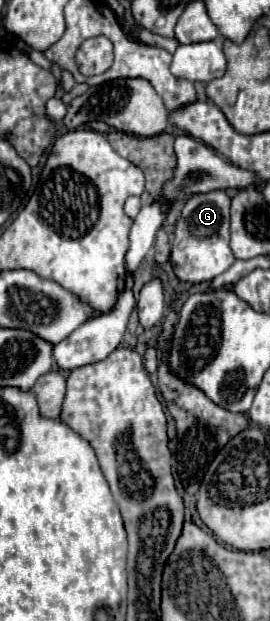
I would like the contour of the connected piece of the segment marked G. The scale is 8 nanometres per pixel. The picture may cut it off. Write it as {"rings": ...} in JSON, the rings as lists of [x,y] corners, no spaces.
{"rings":[[[210,192],[192,196],[176,222],[176,238],[172,244],[170,262],[174,266],[174,274],[184,282],[208,282],[214,276],[222,274],[226,268],[232,266],[234,256],[228,248],[230,242],[230,198],[226,192]]]}

